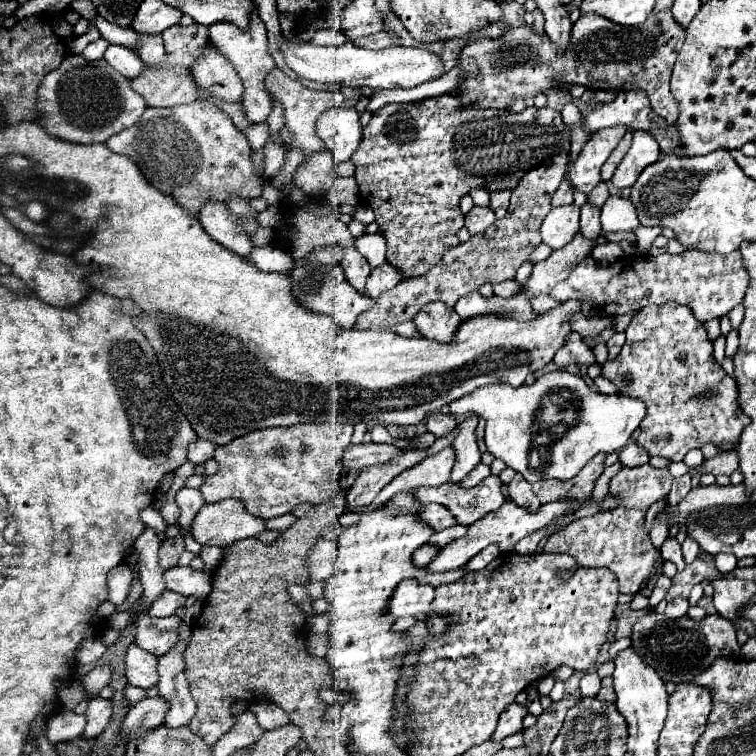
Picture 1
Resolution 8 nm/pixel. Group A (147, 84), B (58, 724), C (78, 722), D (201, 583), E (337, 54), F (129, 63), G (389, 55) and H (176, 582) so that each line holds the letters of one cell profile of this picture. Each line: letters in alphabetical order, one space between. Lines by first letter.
A
B C
D H
E G
F

